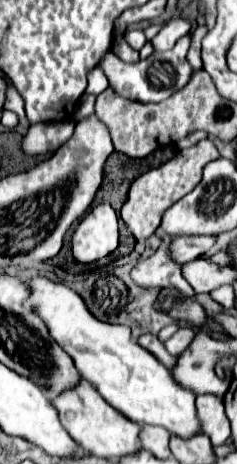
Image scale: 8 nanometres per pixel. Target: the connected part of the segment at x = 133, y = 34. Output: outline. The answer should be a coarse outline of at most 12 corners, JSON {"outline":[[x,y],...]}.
{"outline":[[128,30],[124,34],[126,42],[134,50],[146,44],[142,30]]}

